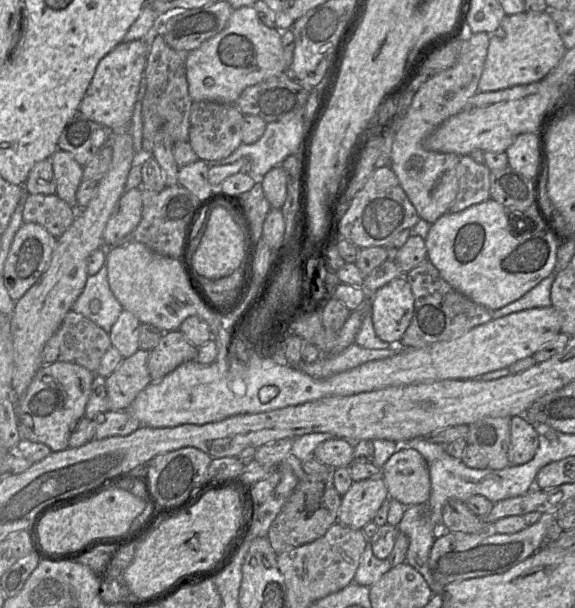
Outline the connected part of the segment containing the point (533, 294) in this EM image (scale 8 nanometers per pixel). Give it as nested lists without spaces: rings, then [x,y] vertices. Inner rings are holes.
[[[553,271],[552,274],[543,279],[539,284],[533,287],[521,298],[494,311],[492,319],[498,319],[509,314],[531,308],[542,308],[551,306],[551,286],[554,282],[555,275],[556,274]]]

